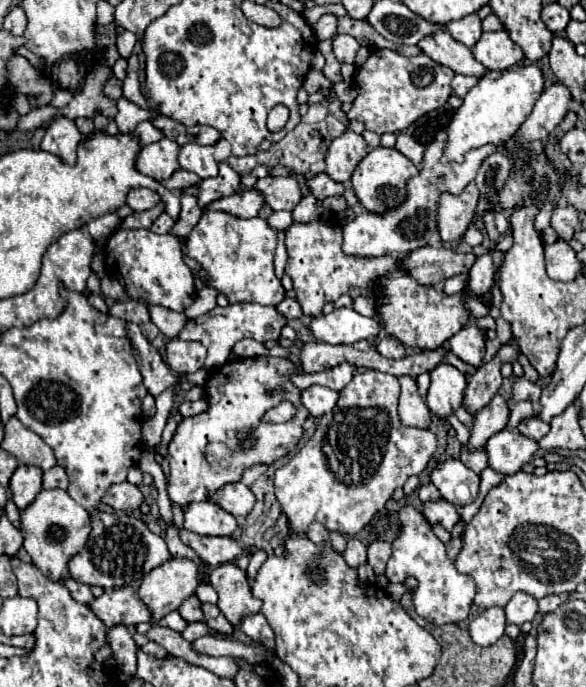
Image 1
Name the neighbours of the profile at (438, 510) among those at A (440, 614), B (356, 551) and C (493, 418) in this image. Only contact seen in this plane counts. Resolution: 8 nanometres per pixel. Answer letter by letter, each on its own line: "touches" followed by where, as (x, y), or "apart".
A: touches (425, 518)
B: apart
C: apart

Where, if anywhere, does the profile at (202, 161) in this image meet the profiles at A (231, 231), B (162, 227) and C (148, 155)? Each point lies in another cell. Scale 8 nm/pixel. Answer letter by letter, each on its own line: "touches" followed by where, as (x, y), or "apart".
A: apart
B: apart
C: touches (177, 158)

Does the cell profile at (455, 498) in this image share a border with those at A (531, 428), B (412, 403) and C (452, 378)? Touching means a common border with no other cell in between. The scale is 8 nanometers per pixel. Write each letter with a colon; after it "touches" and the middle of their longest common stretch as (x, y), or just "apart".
A: apart
B: apart
C: apart

